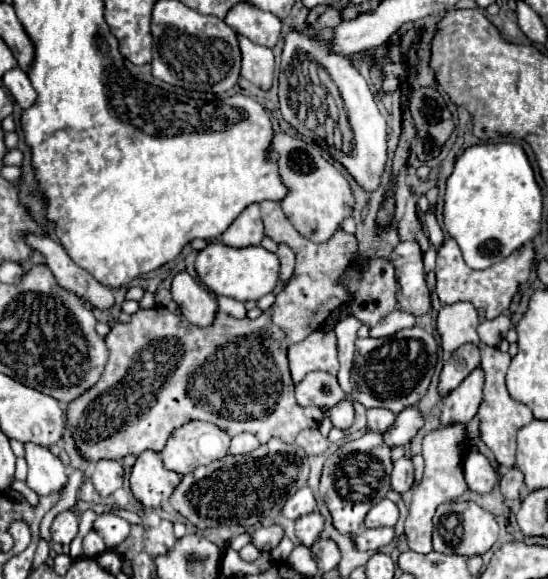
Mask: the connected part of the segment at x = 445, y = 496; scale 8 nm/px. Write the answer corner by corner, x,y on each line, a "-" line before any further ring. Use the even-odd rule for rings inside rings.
462,424
436,428
434,432
430,432
424,438
424,448
422,448
422,456
426,462
424,478
418,484
418,488
414,488
410,512
404,522
404,536
406,536
408,548
412,552
426,554
432,550
432,530
434,530
432,518
436,514
436,508
444,502
456,500
458,496
462,496
466,492
462,464
464,464
464,456
468,454
468,450
464,450
464,448
466,448
466,428

